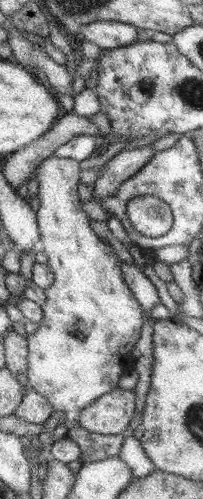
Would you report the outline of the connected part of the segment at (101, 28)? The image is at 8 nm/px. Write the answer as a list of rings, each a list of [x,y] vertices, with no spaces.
[[[92,21],[80,27],[80,33],[87,41],[92,41],[105,50],[128,46],[138,41],[139,31],[120,21]]]

